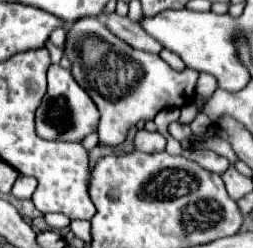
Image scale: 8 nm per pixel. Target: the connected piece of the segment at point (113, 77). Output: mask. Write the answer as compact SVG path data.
M96 17L80 19L70 27L64 53L72 61L74 79L88 91L100 111L100 145L120 145L128 129L138 121L150 121L158 111L168 107L184 107L190 103L188 99L194 97L198 81L196 71L172 71L160 55L136 51L116 39Z

